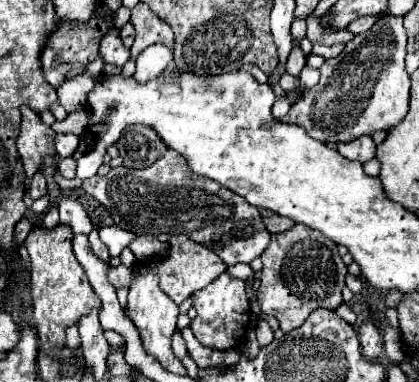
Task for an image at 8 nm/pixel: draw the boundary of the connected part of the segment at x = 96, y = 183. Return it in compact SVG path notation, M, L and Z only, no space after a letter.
M170 148L160 160L156 160L156 164L152 164L146 170L130 170L124 166L110 168L106 176L96 174L84 180L82 188L86 194L94 196L100 204L104 204L104 208L110 212L118 228L128 230L132 234L148 234L148 236L158 236L158 234L174 236L174 234L184 232L194 242L216 252L224 260L226 266L234 266L240 262L250 264L254 258L262 256L262 252L268 248L268 242L270 242L270 232L264 228L260 210L256 206L248 204L242 196L230 192L228 188L216 184L214 180L188 172L188 168L184 168L184 162L180 160L180 154L172 152Z

